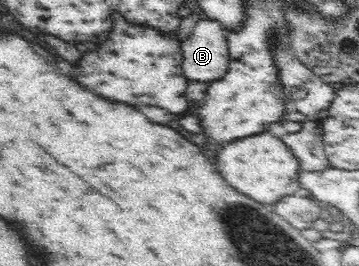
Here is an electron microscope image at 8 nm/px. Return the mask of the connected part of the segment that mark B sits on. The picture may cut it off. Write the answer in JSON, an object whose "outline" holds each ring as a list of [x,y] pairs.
{"outline":[[[203,16],[192,35],[180,41],[179,67],[191,82],[222,79],[227,69],[227,33],[215,20]]]}

